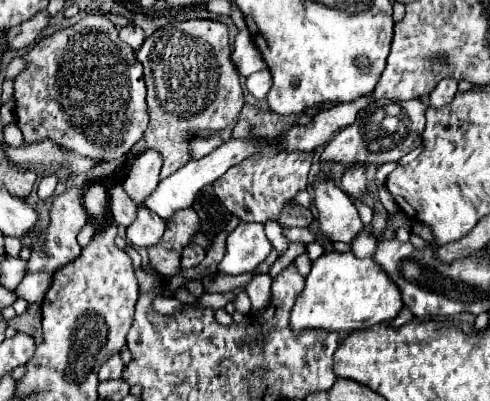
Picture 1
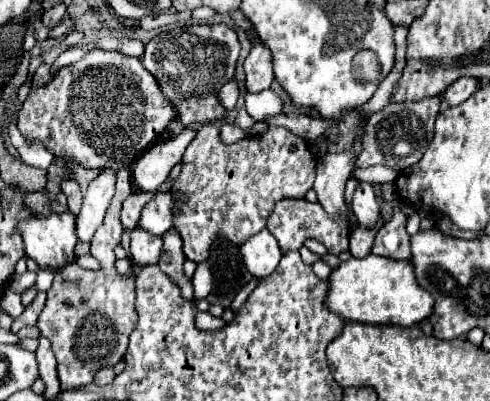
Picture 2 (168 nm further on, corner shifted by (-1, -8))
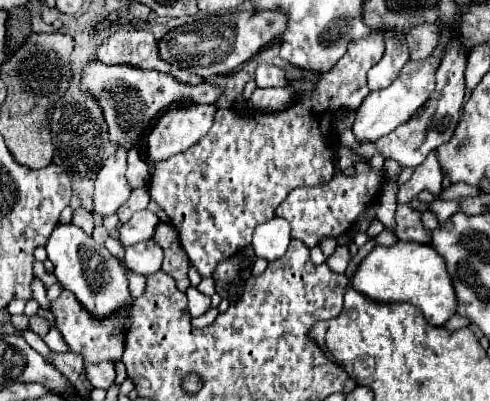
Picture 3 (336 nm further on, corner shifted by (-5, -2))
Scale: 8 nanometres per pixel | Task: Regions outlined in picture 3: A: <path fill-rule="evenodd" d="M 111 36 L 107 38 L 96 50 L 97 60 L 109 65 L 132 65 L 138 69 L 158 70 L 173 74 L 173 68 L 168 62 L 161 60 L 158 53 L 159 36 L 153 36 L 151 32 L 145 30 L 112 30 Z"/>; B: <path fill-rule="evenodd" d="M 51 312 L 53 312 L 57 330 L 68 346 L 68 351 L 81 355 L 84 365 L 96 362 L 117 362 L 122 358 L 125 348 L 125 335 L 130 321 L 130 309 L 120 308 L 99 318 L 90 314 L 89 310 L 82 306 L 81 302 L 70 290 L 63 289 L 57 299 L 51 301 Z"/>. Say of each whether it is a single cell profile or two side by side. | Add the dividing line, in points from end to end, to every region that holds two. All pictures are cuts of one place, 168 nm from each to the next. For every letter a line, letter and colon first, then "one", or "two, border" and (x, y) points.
A: one
B: one

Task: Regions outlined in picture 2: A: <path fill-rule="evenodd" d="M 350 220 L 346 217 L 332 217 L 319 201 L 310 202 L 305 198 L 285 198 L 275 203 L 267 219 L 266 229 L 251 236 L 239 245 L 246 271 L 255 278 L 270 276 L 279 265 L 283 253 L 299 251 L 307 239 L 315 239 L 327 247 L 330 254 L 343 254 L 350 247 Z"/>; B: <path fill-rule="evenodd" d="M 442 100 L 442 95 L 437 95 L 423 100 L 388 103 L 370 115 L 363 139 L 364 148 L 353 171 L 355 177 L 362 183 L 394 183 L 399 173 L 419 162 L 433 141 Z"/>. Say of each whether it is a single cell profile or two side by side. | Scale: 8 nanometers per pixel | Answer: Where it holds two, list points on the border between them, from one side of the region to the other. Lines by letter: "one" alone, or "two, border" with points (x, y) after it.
A: two, border (266, 228), (276, 239), (282, 253)
B: two, border (356, 167), (363, 168), (381, 163), (392, 167), (398, 173)

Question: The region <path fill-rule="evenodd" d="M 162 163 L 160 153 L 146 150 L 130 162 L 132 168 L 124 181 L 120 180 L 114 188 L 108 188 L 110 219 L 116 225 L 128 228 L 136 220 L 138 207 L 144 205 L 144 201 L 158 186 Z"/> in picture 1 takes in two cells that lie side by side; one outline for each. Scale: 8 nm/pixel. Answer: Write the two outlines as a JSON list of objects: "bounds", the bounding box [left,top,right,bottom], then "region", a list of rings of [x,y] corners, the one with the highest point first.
[{"bounds":[119,150,162,207],"region":[[[146,150],[130,162],[129,166],[132,165],[132,168],[128,170],[124,181],[120,180],[119,183],[137,207],[143,206],[144,201],[158,186],[162,163],[161,154],[152,150]]]},{"bounds":[108,183,137,228],"region":[[[116,183],[114,188],[110,186],[108,195],[110,219],[113,219],[116,225],[126,226],[126,228],[131,226],[137,218],[137,204],[133,204],[132,199],[129,199],[120,183]]]}]

